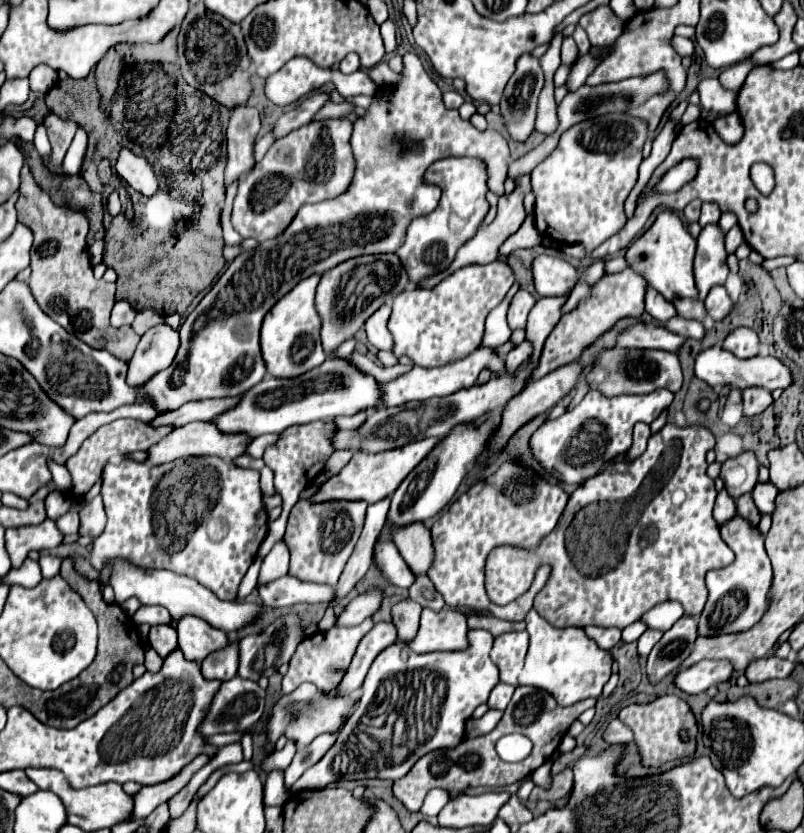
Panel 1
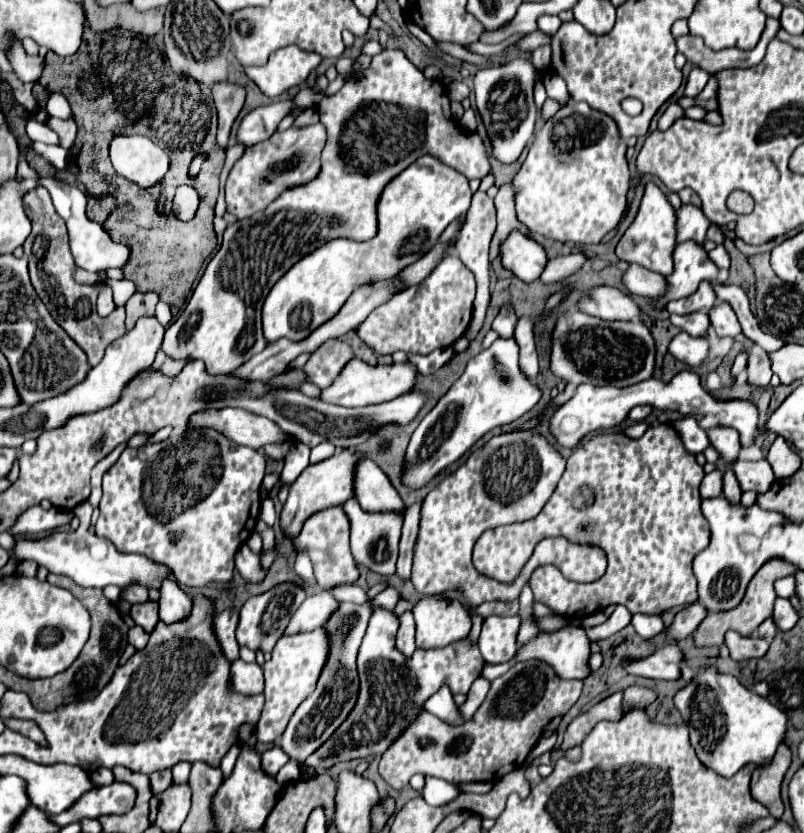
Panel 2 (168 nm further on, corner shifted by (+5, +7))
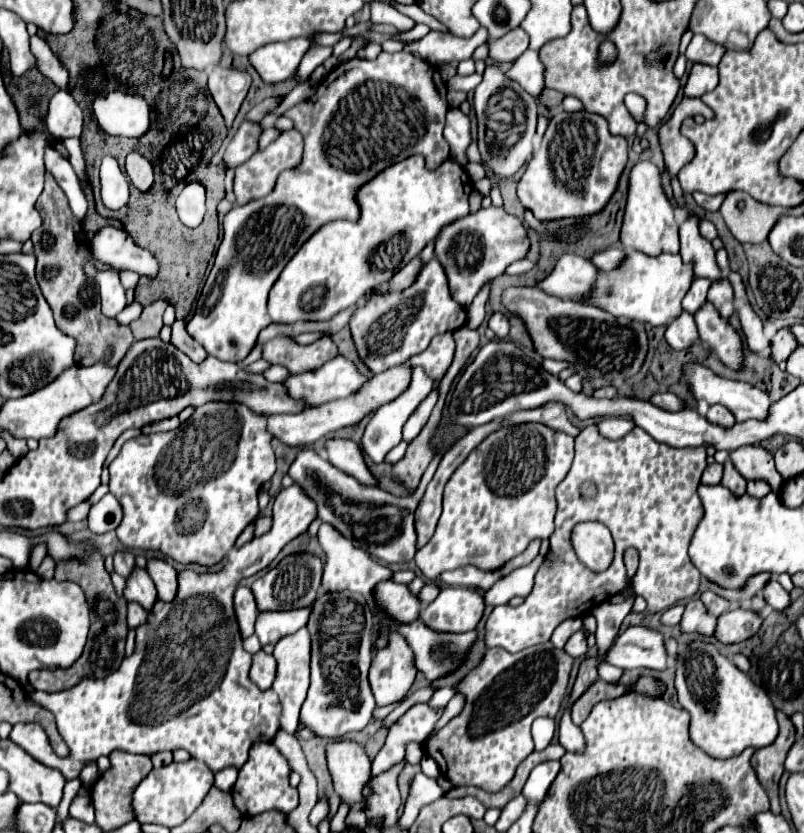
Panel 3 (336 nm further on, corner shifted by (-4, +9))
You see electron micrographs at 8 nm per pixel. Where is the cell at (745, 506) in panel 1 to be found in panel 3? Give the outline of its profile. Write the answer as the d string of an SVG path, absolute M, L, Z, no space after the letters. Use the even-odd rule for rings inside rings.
M730 460L724 462L724 478L722 478L722 484L728 486L728 490L734 492L736 496L746 494L746 480L738 474L738 470L734 468L734 464Z

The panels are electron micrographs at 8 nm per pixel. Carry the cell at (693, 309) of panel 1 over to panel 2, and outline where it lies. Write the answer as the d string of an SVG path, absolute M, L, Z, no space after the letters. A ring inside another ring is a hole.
M629 264L629 268L621 276L621 282L631 294L645 298L655 298L655 294L663 290L663 276L637 264Z

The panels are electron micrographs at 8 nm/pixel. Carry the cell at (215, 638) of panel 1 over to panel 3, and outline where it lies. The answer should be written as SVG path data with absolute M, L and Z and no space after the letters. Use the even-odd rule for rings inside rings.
M150 560L148 562L148 574L156 584L158 598L172 602L176 600L176 586L178 586L178 572L172 564L164 560Z

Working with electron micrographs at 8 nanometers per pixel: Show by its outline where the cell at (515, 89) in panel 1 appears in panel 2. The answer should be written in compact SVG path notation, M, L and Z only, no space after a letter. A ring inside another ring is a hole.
M517 58L503 66L481 68L473 78L475 106L481 114L481 120L485 124L491 142L491 156L501 164L513 164L535 134L535 118L537 118L537 108L533 102L535 72L537 72L535 66L531 66L527 58Z

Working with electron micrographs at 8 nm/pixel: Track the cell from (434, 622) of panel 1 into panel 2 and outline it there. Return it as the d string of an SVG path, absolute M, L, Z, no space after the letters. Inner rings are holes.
M427 596L413 608L417 634L417 648L445 648L467 638L471 618L461 600Z

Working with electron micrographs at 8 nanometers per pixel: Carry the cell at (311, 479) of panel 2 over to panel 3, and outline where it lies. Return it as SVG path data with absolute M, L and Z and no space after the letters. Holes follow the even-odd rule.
M292 484L290 488L284 488L284 490L276 496L276 500L274 500L274 524L272 524L272 530L270 530L268 534L260 536L260 538L254 538L250 544L246 544L246 546L242 546L242 548L234 548L234 550L230 552L228 564L226 564L226 568L224 568L222 572L214 572L214 574L196 574L196 572L192 572L192 570L182 570L182 572L178 572L178 582L180 582L178 586L180 586L180 588L178 588L176 600L170 602L170 604L164 604L162 600L156 602L156 606L154 606L152 612L148 614L148 624L146 624L146 626L140 626L140 628L136 630L136 650L134 650L134 654L132 654L130 658L124 658L122 664L120 664L120 668L118 668L116 672L112 672L110 676L106 676L106 678L102 678L102 680L82 680L80 684L76 684L76 686L70 688L70 690L62 690L62 692L54 692L54 694L48 694L48 692L43 691L28 692L28 696L26 696L28 702L40 704L42 708L50 710L50 712L56 716L58 732L60 732L60 736L64 738L64 742L66 742L68 748L70 748L70 754L68 754L66 758L58 758L58 756L54 754L54 750L50 750L48 736L44 734L44 730L42 730L40 724L16 724L16 726L12 728L12 732L10 732L10 740L12 740L14 744L18 744L20 748L24 748L32 758L36 758L38 762L42 762L44 766L52 766L52 768L60 770L66 780L78 778L80 772L82 772L82 768L84 768L88 762L96 762L100 756L110 756L112 750L122 750L122 752L132 752L132 754L144 754L144 756L152 756L152 754L156 754L156 752L166 752L166 750L168 750L168 752L186 750L186 752L190 752L192 758L198 758L198 760L202 760L204 764L208 764L208 768L210 768L212 772L220 772L220 770L224 770L224 768L228 768L228 766L236 766L236 768L244 766L244 762L248 760L248 750L250 750L250 746L252 746L254 742L260 742L260 740L272 742L272 740L274 740L274 736L276 736L276 732L278 732L280 702L278 702L278 696L276 696L276 694L270 694L270 690L266 690L266 692L260 690L260 688L258 688L256 684L252 684L250 678L248 678L248 668L250 668L250 664L252 664L252 662L250 662L252 656L242 648L242 638L240 638L238 624L236 624L236 616L234 616L234 610L232 610L232 594L234 594L234 590L236 590L236 586L238 586L238 582L240 582L242 578L254 576L256 572L268 568L270 562L280 554L280 550L282 550L290 540L294 540L294 538L298 538L300 534L304 534L304 532L308 530L308 526L310 526L316 518L318 518L318 512L316 512L316 502L314 502L312 498L304 496L304 492L300 492L300 488L296 488L296 484Z

